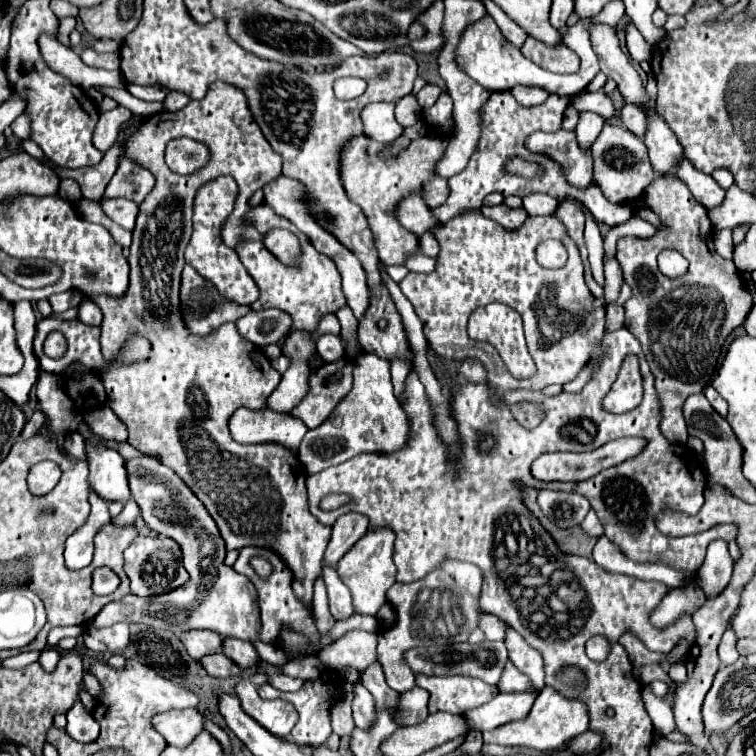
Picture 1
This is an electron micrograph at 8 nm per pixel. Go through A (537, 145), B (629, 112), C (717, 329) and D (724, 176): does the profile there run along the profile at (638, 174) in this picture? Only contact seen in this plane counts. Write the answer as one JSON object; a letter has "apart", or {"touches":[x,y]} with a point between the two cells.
{"A":{"touches":[592,166]},"B":{"touches":[632,132]},"C":{"touches":[648,186]},"D":"apart"}

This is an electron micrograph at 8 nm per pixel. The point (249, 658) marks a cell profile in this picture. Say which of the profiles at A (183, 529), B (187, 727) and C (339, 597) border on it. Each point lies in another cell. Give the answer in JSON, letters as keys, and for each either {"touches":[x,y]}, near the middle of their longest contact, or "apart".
{"A":{"touches":[239,639]},"B":"apart","C":"apart"}

